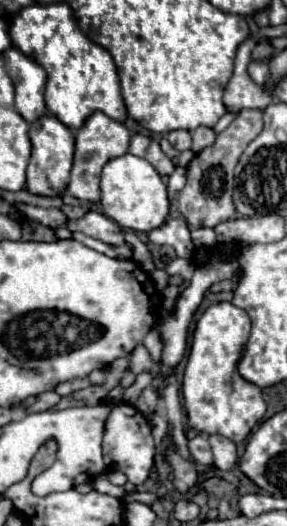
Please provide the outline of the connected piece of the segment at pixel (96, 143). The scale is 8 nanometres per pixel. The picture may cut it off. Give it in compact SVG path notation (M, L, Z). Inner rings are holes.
M94 112L90 118L86 118L84 126L78 128L78 132L76 132L76 154L74 154L70 180L68 180L68 194L72 194L78 200L98 202L98 198L100 198L98 184L100 184L102 166L110 158L126 154L128 140L130 140L128 128L122 122L108 118L104 112Z

